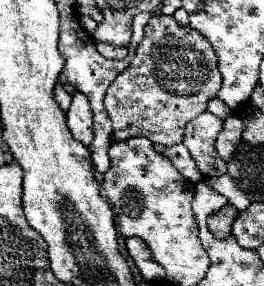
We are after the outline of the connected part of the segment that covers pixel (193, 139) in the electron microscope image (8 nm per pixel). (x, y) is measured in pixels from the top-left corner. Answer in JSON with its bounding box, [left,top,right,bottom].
[183,111,223,177]

